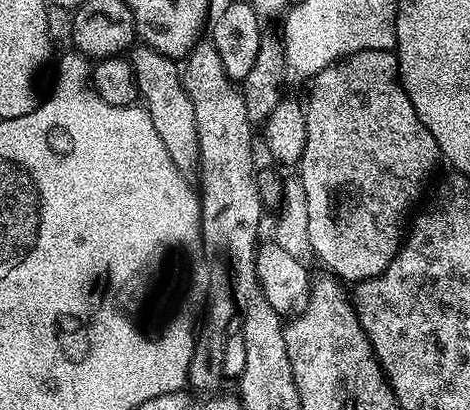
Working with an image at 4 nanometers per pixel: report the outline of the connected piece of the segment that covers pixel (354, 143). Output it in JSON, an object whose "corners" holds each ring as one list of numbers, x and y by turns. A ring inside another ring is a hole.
{"corners":[[372,49,352,53,350,57,344,57,342,61,337,61,331,67,316,73,312,81,313,86,309,89,309,102,305,101,303,105,306,117,306,146,303,147,299,162,299,169,301,169,299,176,303,183,303,191,307,191,307,231,313,248,312,256,318,257,329,268,326,270,342,282,366,281,382,273,387,267,387,263,391,263,391,259,397,253,407,229,407,222,411,217,411,210,418,204,417,196,420,195,421,188,424,187,425,180,429,177,429,172,436,167,437,161,439,162,437,144,431,131,427,131,427,127,423,127,415,107,411,107,411,99,407,99,405,88,402,87,397,76,396,52,387,49]]}

